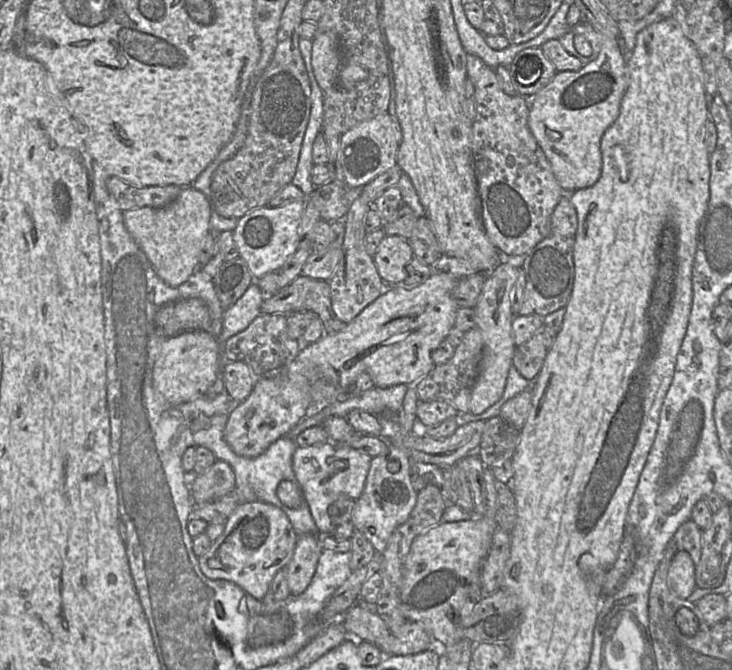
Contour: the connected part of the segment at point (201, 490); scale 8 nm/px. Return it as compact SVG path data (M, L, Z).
M217 460L202 473L190 477L190 491L194 506L224 497L233 491L234 486L234 471L222 460Z

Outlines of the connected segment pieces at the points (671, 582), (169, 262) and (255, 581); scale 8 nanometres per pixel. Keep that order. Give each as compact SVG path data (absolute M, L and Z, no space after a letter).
M678 551L667 573L667 584L677 597L687 599L697 588L695 581L696 563L686 551Z
M188 186L184 187L169 205L142 207L123 212L123 221L157 275L169 286L177 287L198 270L203 241L211 232L211 213L211 201L200 191Z
M259 500L241 503L227 519L223 534L198 557L199 567L207 579L235 583L254 598L262 599L268 592L275 575L291 561L298 538L299 535L282 507Z

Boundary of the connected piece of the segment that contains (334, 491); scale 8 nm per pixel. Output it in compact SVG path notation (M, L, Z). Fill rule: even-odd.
M330 442L298 447L295 450L292 457L295 481L303 491L316 531L321 536L331 535L332 532L329 507L341 496L357 500L362 494L372 458L347 445Z

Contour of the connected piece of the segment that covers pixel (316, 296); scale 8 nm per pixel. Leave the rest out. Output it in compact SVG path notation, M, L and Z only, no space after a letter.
M314 281L306 295L301 311L312 311L323 322L325 333L335 333L347 324L336 319L331 309L330 287L324 281Z

